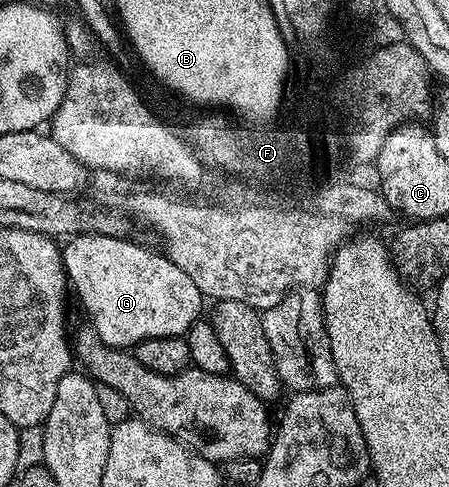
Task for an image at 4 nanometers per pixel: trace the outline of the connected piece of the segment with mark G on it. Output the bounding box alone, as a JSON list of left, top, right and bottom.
[62,235,202,349]

